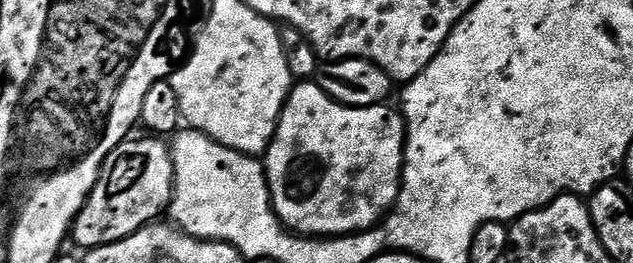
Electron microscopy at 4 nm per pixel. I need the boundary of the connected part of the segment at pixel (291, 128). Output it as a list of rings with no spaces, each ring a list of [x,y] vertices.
[[[299,80],[291,87],[291,95],[287,103],[283,105],[283,111],[277,124],[277,132],[269,144],[265,155],[265,169],[267,172],[267,187],[271,193],[271,206],[275,209],[275,215],[280,222],[287,227],[288,231],[308,238],[341,238],[344,234],[360,234],[363,230],[371,230],[378,226],[395,205],[401,180],[403,179],[403,149],[407,143],[407,124],[403,120],[402,113],[395,110],[391,104],[377,106],[345,106],[335,98],[329,97],[319,87],[318,81]]]

